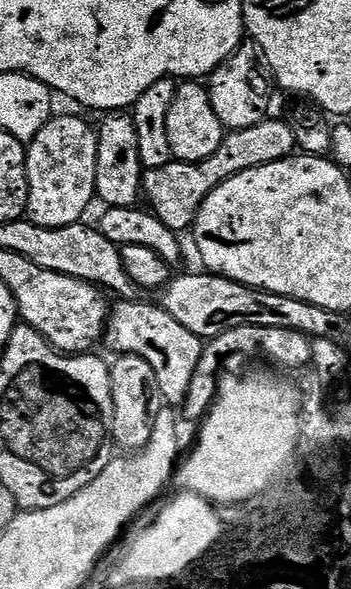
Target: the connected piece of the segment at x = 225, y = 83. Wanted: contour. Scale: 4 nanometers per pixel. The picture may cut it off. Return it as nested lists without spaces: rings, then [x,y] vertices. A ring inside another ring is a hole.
[[[247,40],[238,46],[214,72],[209,75],[207,94],[213,104],[213,112],[217,112],[217,120],[221,120],[224,131],[253,128],[253,124],[264,121],[268,117],[267,109],[271,106],[271,90],[273,79],[267,69],[267,61],[256,42]]]

